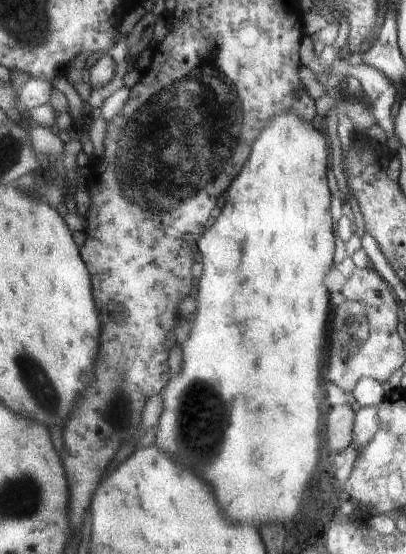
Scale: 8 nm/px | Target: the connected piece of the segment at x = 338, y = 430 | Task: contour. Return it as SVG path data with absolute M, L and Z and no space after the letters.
M340 406L332 410L328 420L328 440L332 446L332 452L342 452L352 444L352 432L354 432L354 416L356 412L352 406Z

